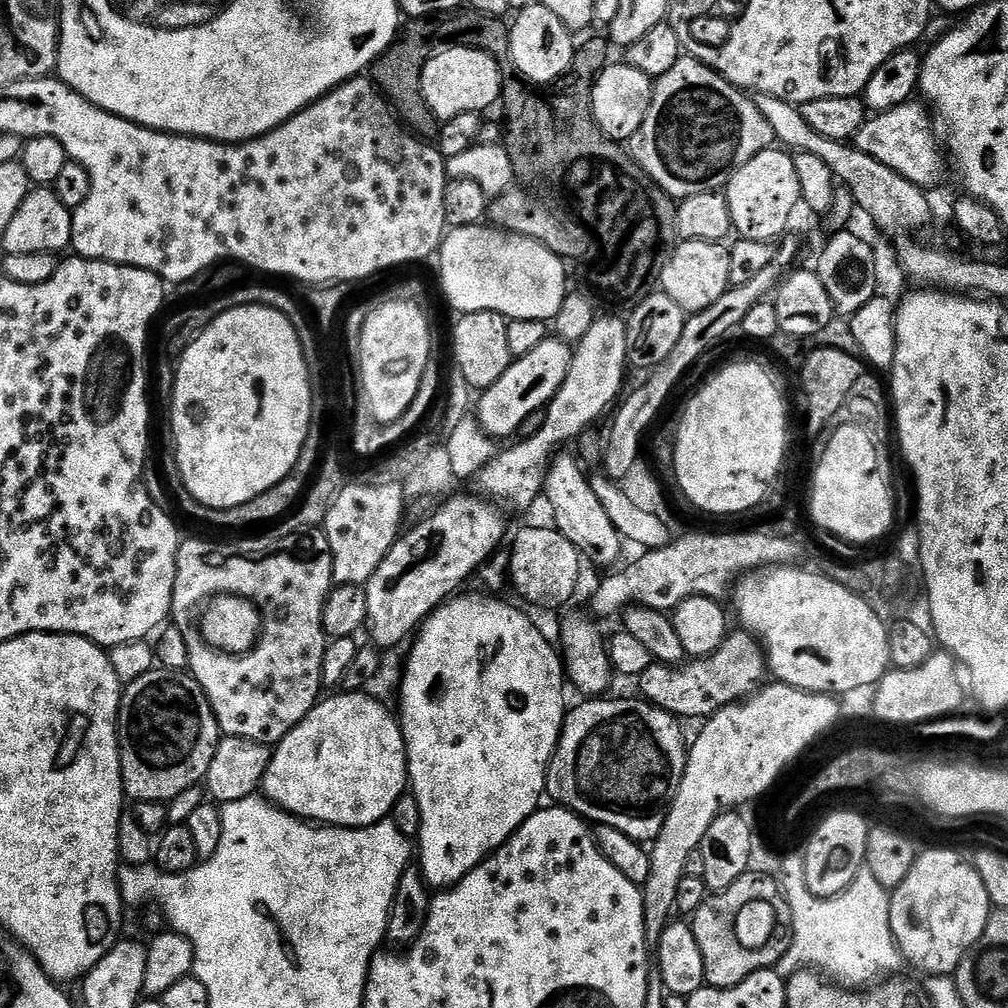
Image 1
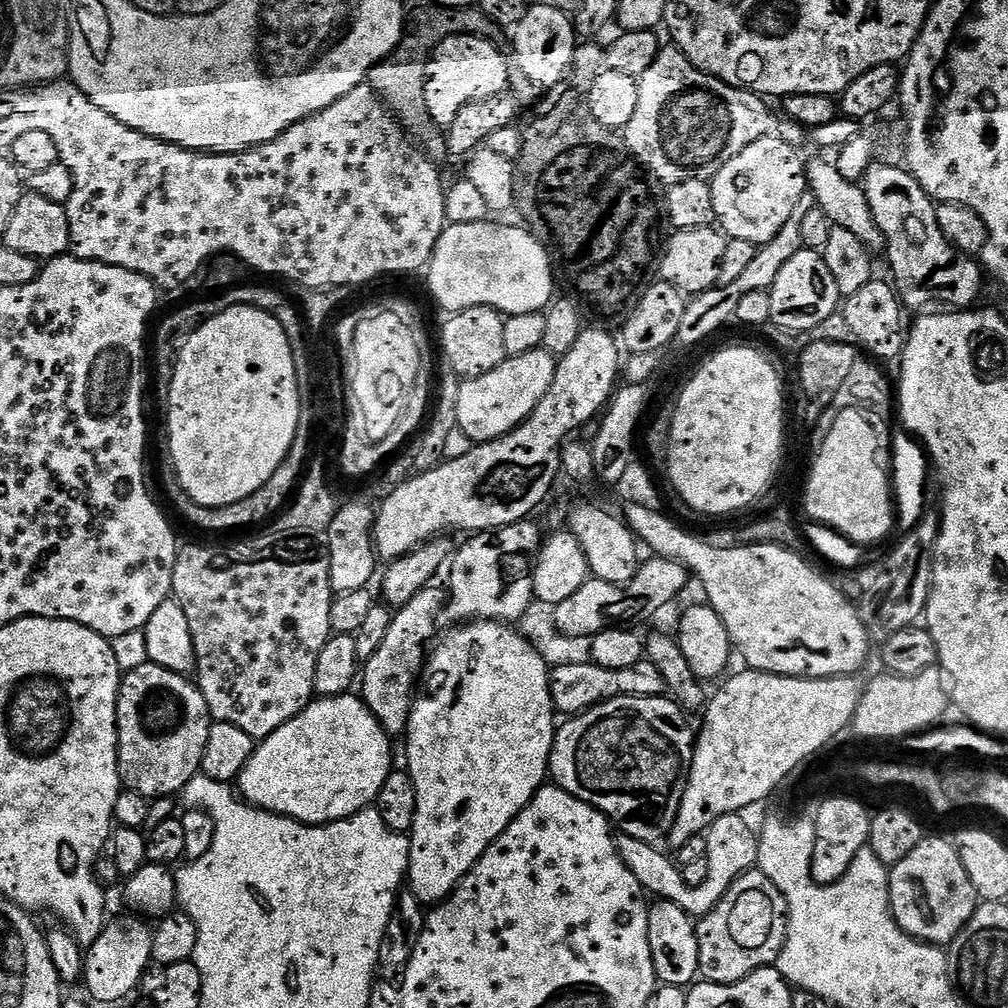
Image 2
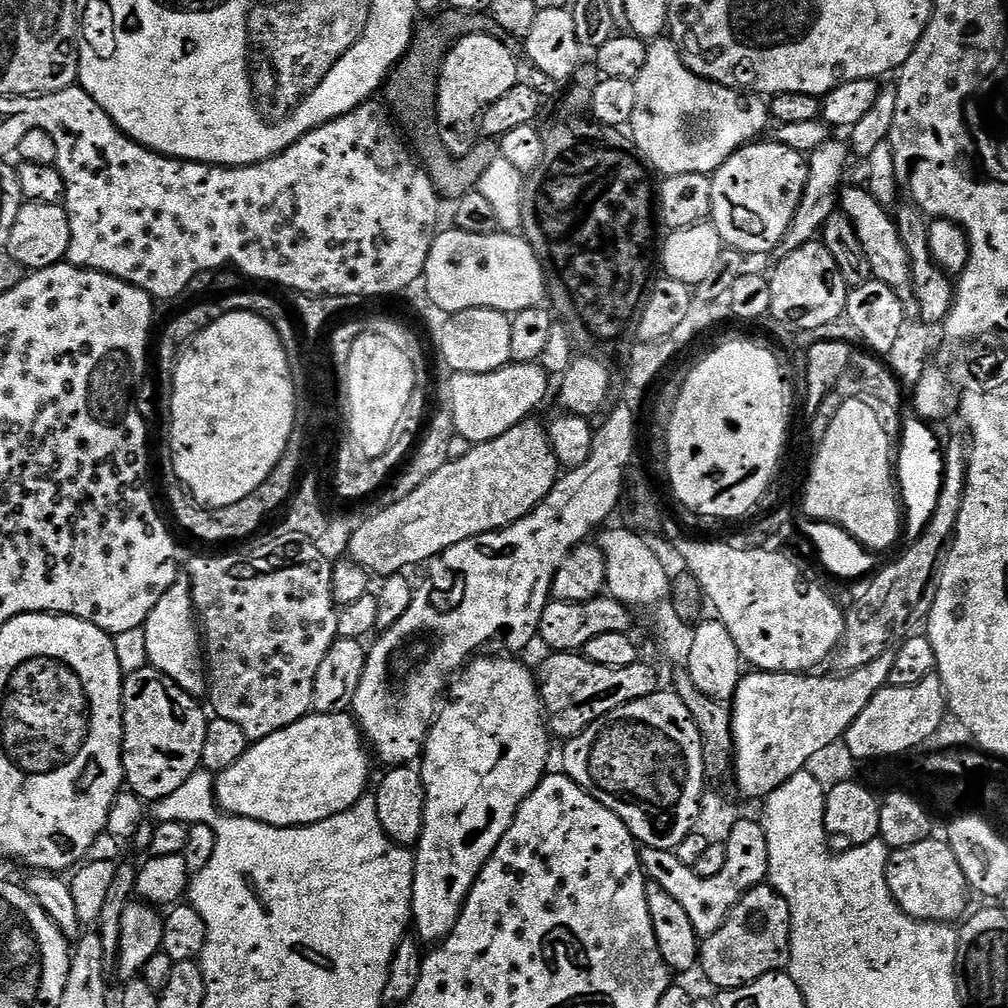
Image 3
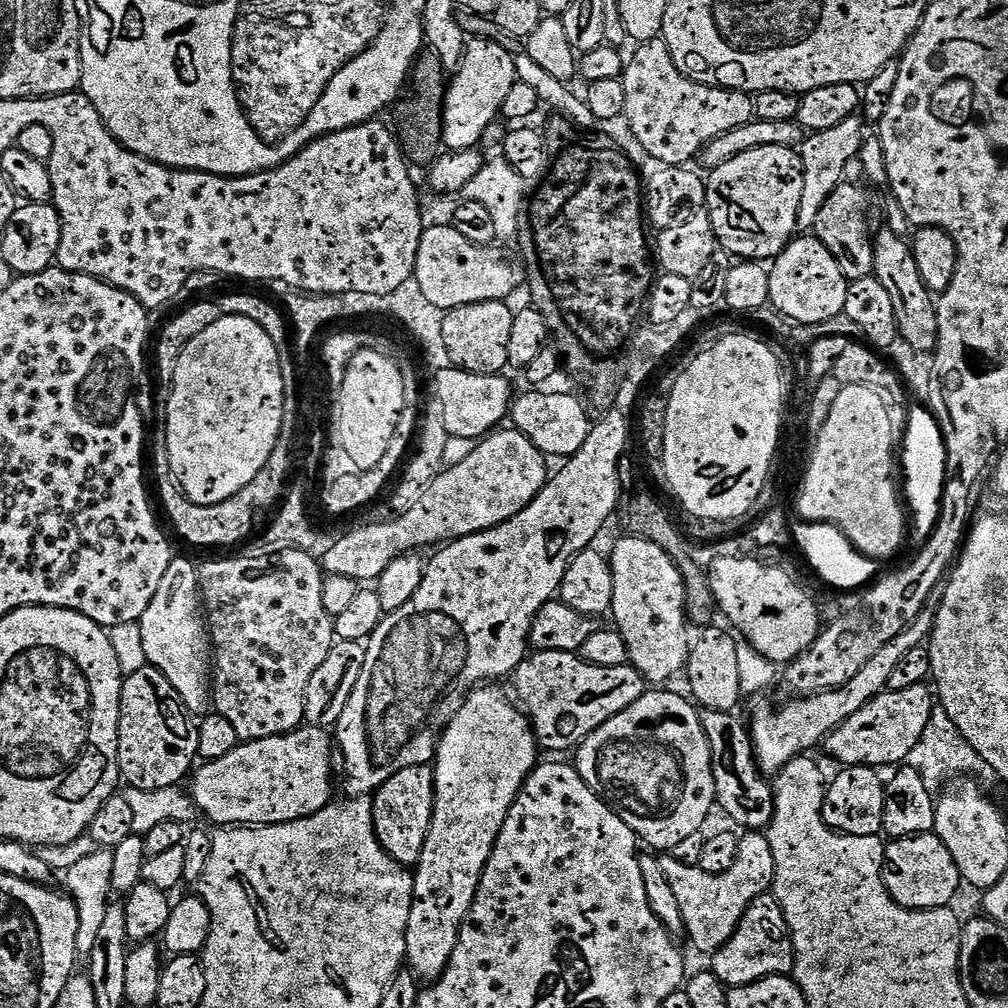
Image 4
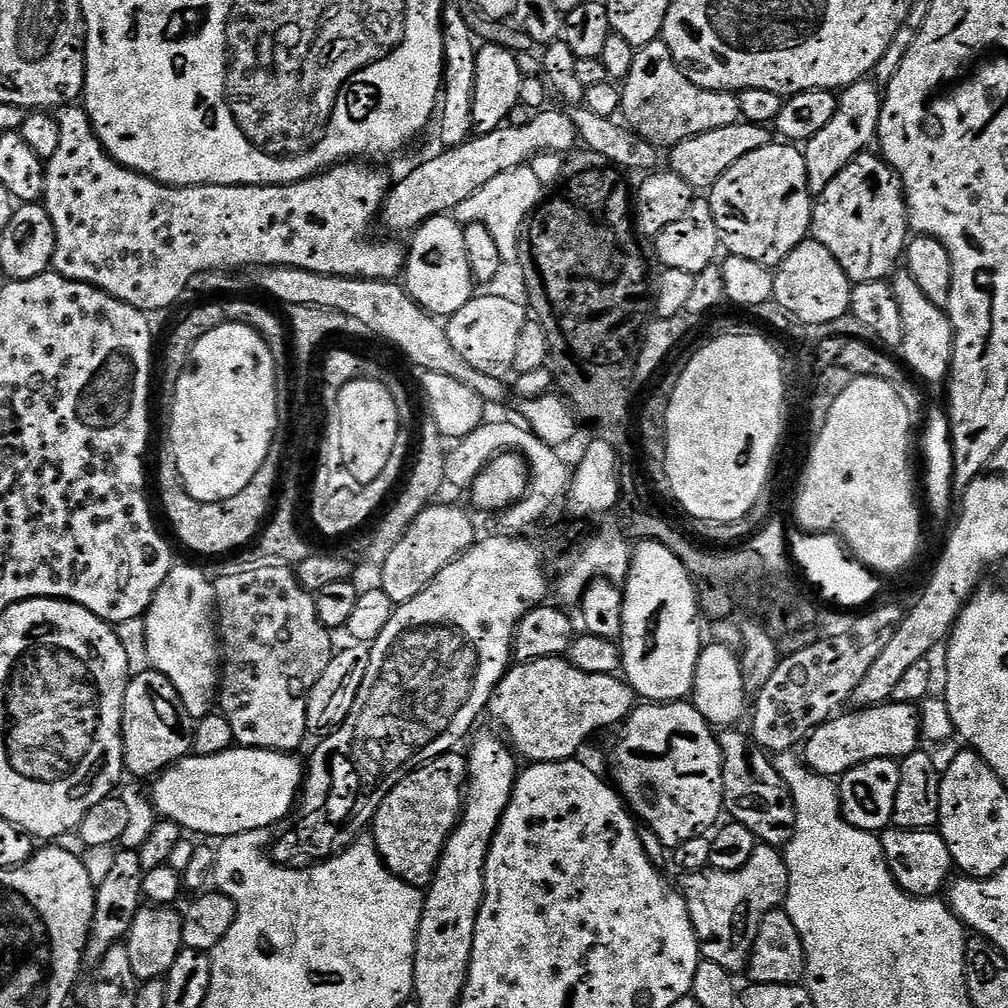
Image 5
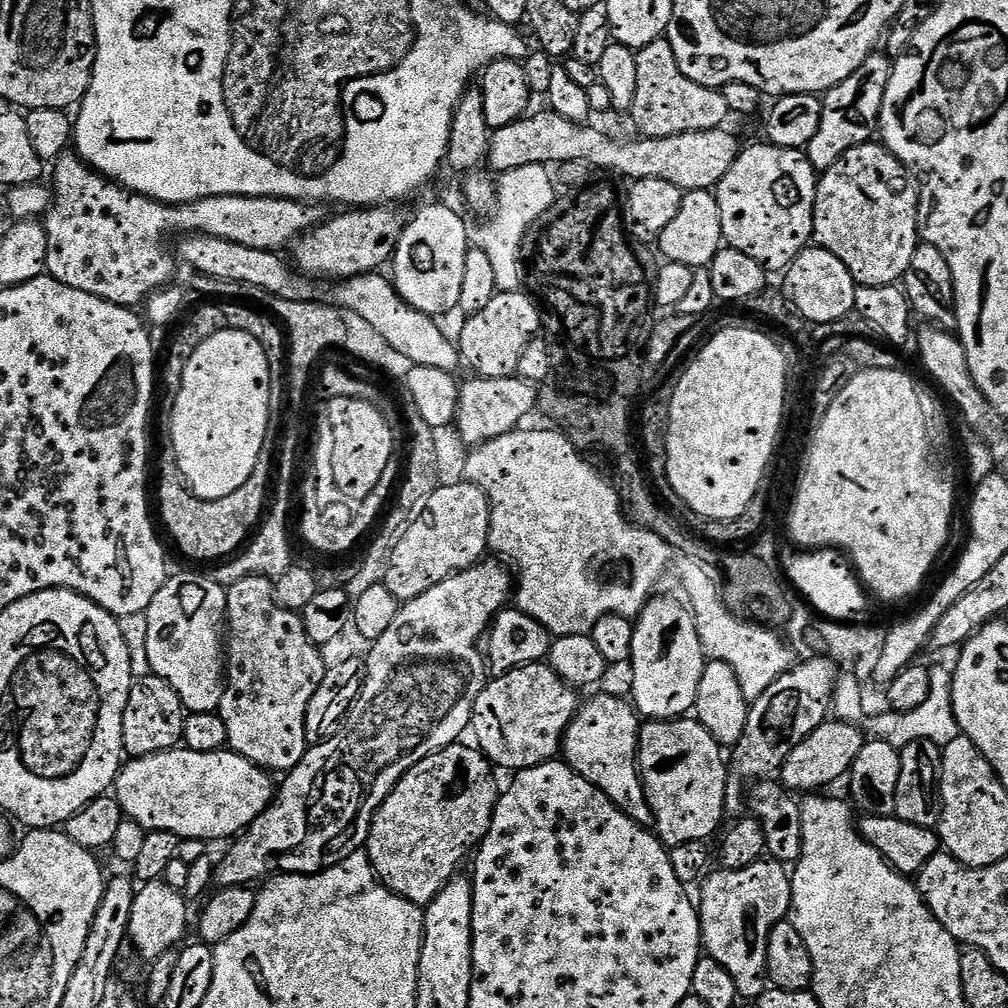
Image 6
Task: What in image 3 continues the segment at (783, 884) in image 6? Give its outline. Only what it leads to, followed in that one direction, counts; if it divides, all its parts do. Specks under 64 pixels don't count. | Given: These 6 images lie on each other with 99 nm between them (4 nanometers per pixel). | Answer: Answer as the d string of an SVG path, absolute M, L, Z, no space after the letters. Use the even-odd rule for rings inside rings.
M741 819L732 827L724 845L726 850L724 869L714 878L708 878L708 884L704 884L704 892L700 892L700 900L678 901L678 906L682 906L682 910L686 910L696 935L701 938L709 936L722 924L744 893L756 887L757 884L765 883L768 879L766 834L763 823L759 819Z

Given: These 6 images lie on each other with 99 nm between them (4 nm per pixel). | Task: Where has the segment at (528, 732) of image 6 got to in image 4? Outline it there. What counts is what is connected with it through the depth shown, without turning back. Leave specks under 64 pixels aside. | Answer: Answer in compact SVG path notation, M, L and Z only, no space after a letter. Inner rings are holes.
M536 652L516 667L515 695L526 709L532 730L541 749L564 752L575 749L596 725L622 714L626 706L634 706L646 691L643 674L631 663L622 666L594 666L574 652Z

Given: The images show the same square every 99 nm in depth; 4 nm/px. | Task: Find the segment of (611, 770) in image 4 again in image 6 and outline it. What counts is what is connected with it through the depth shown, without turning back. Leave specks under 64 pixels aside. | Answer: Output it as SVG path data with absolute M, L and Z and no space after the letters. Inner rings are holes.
M695 718L679 720L648 720L640 730L640 778L644 781L644 793L650 810L656 819L654 831L665 846L675 846L682 842L711 841L716 831L721 831L720 823L726 820L724 799L728 781L728 764L721 745L700 725Z

